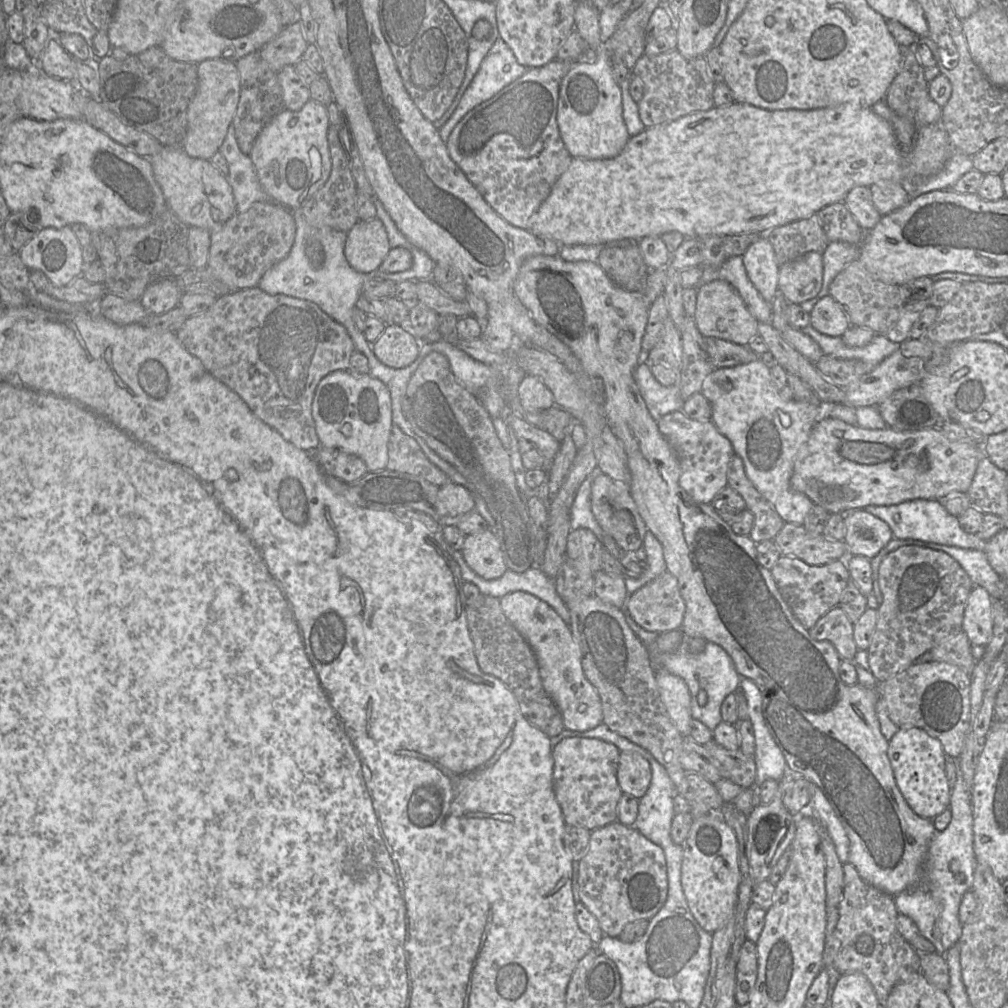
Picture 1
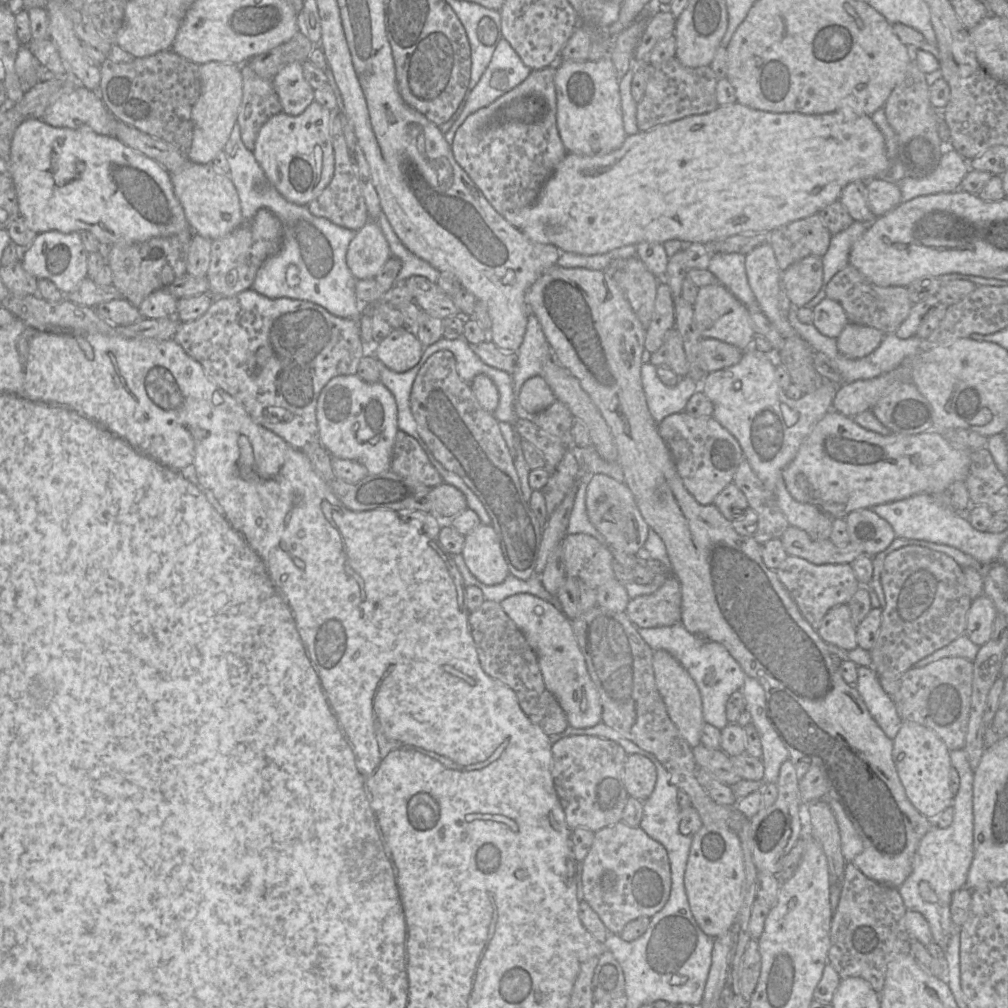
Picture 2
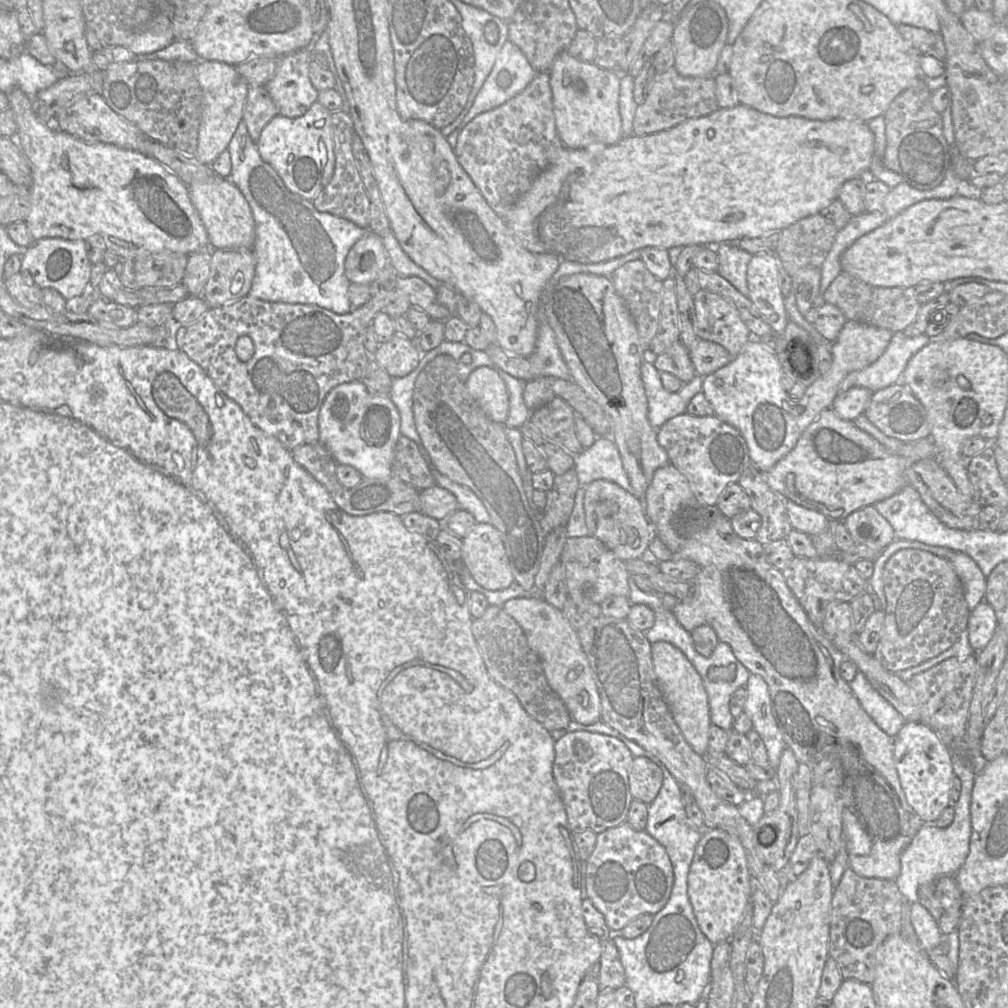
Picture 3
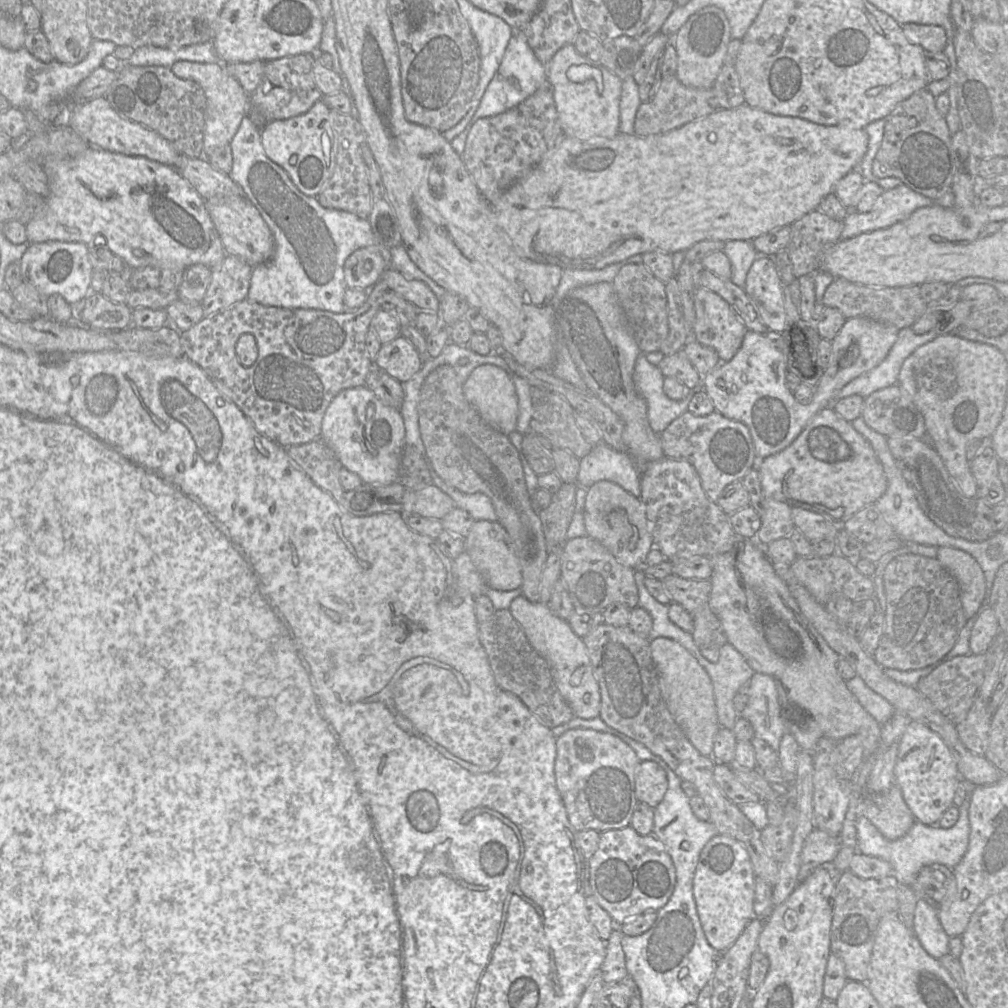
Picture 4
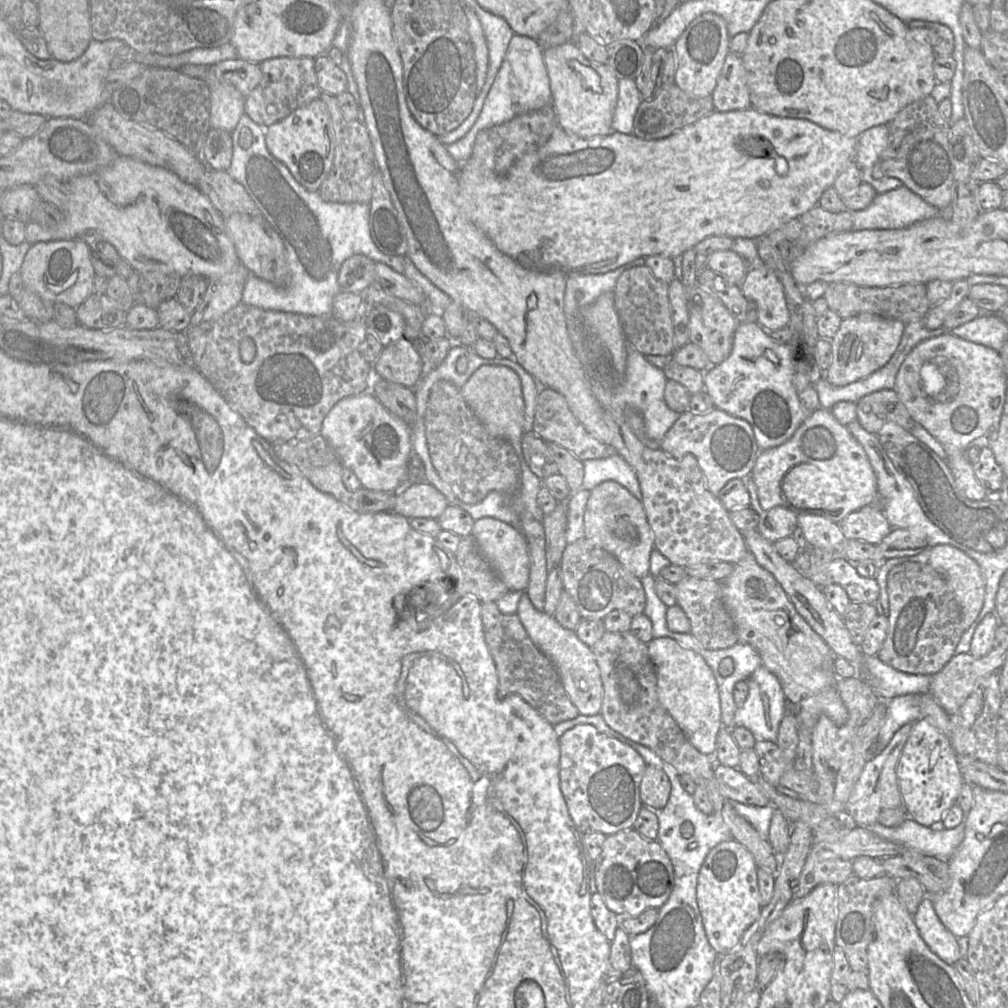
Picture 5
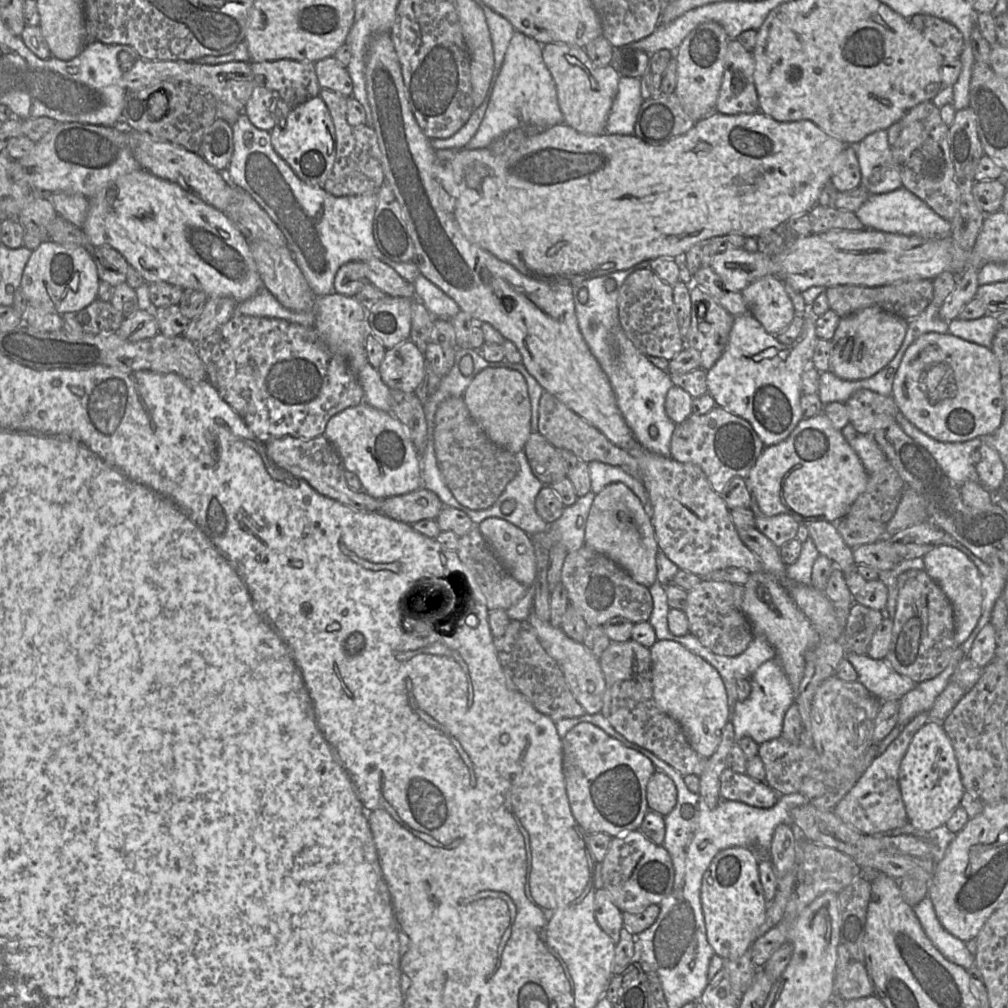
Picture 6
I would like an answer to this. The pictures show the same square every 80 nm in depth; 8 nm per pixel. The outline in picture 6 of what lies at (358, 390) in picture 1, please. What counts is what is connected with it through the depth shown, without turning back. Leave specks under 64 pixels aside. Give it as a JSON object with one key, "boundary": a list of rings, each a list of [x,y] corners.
{"boundary":[[[366,402],[346,408],[328,421],[324,434],[340,455],[347,471],[355,473],[366,493],[378,499],[409,493],[423,486],[420,453],[402,423],[391,413],[372,407]]]}

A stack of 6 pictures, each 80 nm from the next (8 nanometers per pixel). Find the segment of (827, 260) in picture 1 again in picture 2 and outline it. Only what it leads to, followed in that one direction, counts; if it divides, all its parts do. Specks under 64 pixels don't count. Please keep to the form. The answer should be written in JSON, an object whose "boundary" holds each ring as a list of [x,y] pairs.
{"boundary":[[[854,221],[845,230],[832,235],[829,248],[822,257],[823,284],[819,293],[805,307],[814,309],[826,298],[826,289],[832,277],[849,265],[849,253],[853,244],[869,228],[872,222]]]}

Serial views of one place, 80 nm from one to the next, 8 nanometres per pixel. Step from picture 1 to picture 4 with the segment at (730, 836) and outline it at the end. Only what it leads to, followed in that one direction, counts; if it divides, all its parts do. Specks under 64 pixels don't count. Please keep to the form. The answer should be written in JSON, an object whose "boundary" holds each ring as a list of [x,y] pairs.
{"boundary":[[[718,834],[700,853],[693,880],[698,917],[709,944],[719,953],[726,951],[754,918],[756,876],[744,846],[727,835]]]}

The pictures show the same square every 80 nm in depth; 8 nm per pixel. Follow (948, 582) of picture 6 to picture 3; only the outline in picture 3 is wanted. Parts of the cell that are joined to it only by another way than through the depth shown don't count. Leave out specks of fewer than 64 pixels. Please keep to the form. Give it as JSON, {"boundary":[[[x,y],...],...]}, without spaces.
{"boundary":[[[953,551],[948,560],[962,582],[964,597],[971,611],[985,601],[986,577],[978,564],[965,553]]]}

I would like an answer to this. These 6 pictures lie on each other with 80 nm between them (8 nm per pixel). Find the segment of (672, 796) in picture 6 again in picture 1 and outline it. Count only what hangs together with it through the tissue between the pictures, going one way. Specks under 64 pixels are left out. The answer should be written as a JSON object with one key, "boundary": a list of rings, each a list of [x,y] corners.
{"boundary":[[[620,752],[617,780],[623,793],[639,800],[647,792],[651,777],[651,766],[645,758],[636,752]]]}

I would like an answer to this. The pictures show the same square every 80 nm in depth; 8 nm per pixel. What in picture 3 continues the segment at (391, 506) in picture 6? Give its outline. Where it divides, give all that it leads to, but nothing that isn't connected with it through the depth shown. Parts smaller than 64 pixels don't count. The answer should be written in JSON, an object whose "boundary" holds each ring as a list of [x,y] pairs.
{"boundary":[[[437,484],[419,491],[419,501],[420,512],[440,522],[444,522],[450,514],[459,509],[456,497]]]}

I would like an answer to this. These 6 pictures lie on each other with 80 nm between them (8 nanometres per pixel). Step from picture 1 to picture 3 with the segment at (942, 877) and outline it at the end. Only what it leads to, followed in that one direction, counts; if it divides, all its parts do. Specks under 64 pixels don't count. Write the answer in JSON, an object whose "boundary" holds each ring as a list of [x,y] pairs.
{"boundary":[[[962,740],[956,741],[952,750],[952,768],[954,775],[961,781],[961,791],[954,803],[954,818],[945,828],[936,826],[921,826],[900,857],[900,873],[894,880],[903,898],[910,904],[919,902],[932,917],[939,922],[944,911],[934,895],[935,881],[941,876],[954,877],[961,868],[969,852],[971,836],[970,802],[974,778],[977,769],[975,761],[968,757],[967,746]]]}

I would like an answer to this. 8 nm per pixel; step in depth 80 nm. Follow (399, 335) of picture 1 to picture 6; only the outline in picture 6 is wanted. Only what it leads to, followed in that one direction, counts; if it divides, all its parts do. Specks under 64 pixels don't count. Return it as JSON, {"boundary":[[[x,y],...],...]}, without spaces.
{"boundary":[[[408,339],[386,349],[377,370],[382,381],[391,390],[414,393],[423,381],[425,365],[422,348]]]}

